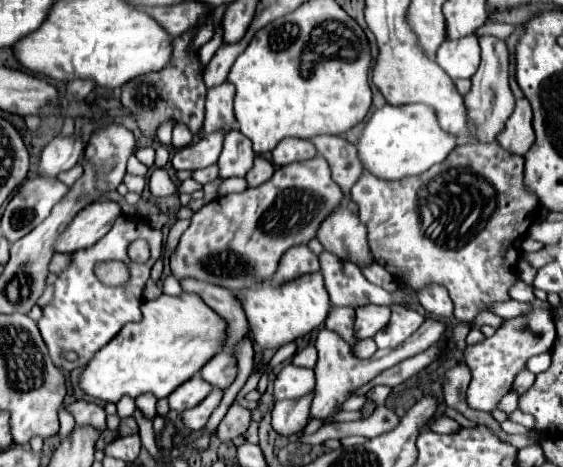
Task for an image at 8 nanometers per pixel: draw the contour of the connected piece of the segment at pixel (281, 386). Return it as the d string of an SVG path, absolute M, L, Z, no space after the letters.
M283 366L283 370L277 374L273 382L273 398L285 400L285 398L301 398L307 392L311 392L315 386L315 374L309 368L297 368L297 366Z

